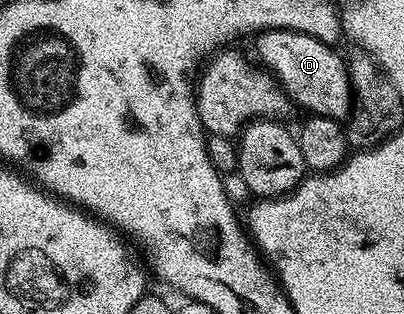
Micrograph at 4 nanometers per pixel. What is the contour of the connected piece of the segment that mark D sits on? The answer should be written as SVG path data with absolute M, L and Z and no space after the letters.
M263 31L261 34L257 36L253 40L254 43L254 51L258 56L256 56L257 62L261 64L261 66L265 67L267 71L271 72L275 79L278 80L278 84L282 86L282 91L290 98L291 104L297 105L298 103L300 106L306 110L306 113L310 115L323 115L324 117L332 117L333 119L337 119L339 121L345 120L345 115L349 113L350 107L351 111L352 108L355 106L354 102L354 91L350 87L350 73L348 70L348 63L347 60L344 58L342 59L342 55L335 49L331 44L325 43L324 41L320 41L316 37L312 37L311 35L305 35L304 33L300 33L299 31Z

